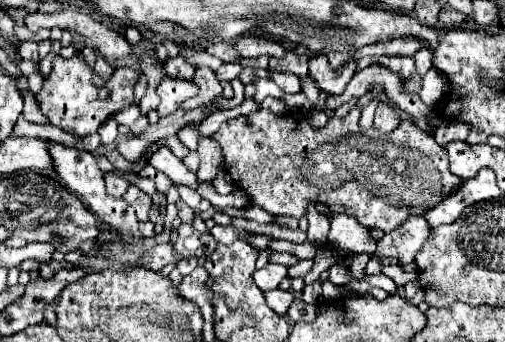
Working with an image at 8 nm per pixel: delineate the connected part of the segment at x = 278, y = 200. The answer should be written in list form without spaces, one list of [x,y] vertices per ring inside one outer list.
[[[354,106],[344,118],[332,116],[322,128],[314,128],[304,114],[280,116],[268,108],[260,108],[248,116],[224,122],[212,138],[222,146],[224,168],[232,182],[252,196],[254,204],[274,216],[292,216],[300,220],[308,216],[308,206],[314,204],[326,216],[348,214],[368,230],[380,228],[382,232],[390,232],[410,214],[428,212],[460,184],[460,178],[448,170],[446,148],[442,148],[430,132],[418,128],[412,120],[402,120],[392,132],[380,132],[374,126],[360,130],[358,122],[358,106]]]

